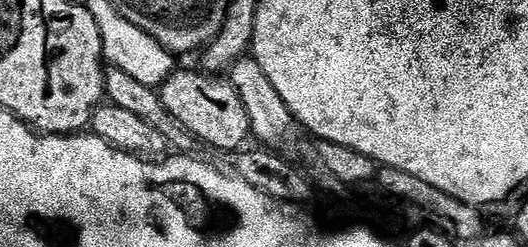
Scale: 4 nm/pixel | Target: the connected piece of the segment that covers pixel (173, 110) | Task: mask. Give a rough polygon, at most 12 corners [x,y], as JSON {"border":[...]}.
{"border":[[193,69],[158,92],[197,142],[239,150],[246,107],[231,80]]}

